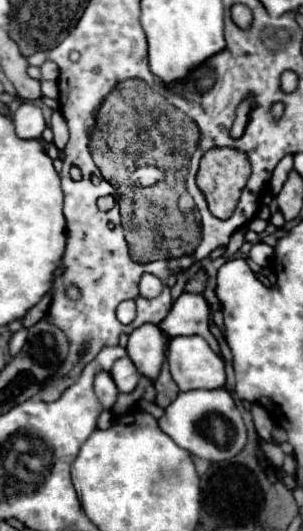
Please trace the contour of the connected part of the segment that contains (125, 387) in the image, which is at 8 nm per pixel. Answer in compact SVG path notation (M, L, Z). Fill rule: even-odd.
M125 356L125 358L121 358L121 360L117 360L117 362L113 364L113 368L111 368L111 378L113 378L113 382L117 384L119 392L129 394L129 392L133 392L133 390L137 388L137 382L139 382L141 376L139 376L137 368L133 366L133 362Z

